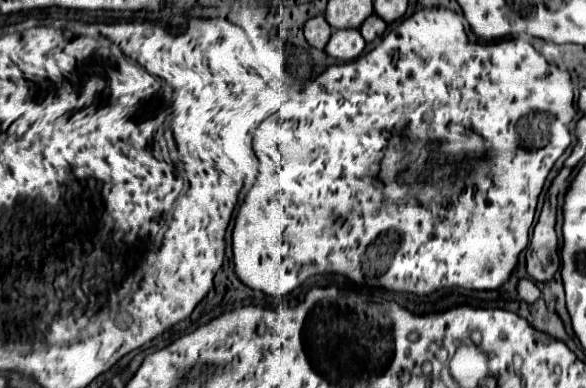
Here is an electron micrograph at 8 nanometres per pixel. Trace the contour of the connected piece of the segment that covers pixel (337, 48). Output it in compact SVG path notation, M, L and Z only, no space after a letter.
M342 28L342 30L334 30L330 36L330 42L326 44L326 52L342 62L354 60L356 56L362 54L366 42L360 36L360 30L356 28Z

